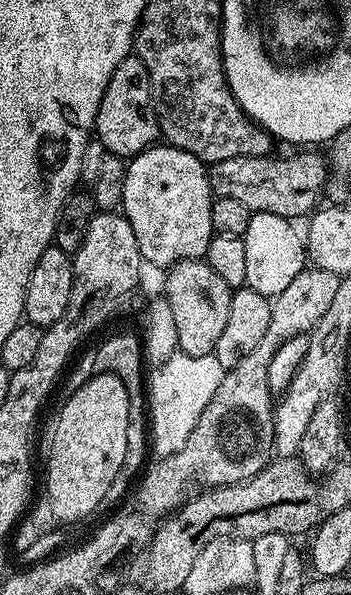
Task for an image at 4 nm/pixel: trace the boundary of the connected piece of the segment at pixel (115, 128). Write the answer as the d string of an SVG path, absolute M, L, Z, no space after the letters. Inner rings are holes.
M136 55L120 59L120 67L112 71L104 99L100 99L98 114L94 120L96 141L103 145L106 153L129 159L149 149L159 140L158 117L152 103L152 87L148 79L148 67Z

